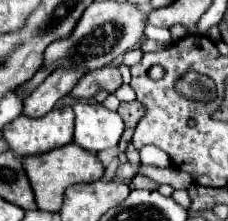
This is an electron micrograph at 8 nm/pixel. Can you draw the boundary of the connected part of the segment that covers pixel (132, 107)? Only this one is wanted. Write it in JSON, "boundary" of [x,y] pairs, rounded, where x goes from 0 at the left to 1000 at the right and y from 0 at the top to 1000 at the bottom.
{"boundary":[[[614,457],[526,466],[518,511],[535,520],[535,538],[544,538],[544,557],[553,557],[553,584],[544,584],[544,602],[535,602],[535,629],[526,629],[526,647],[518,647],[518,683],[544,692],[553,656],[570,647],[570,620],[579,620],[579,602],[588,602],[588,575],[605,566],[605,548],[614,548],[614,538],[632,529],[632,511],[640,511],[640,484],[632,484]]]}

